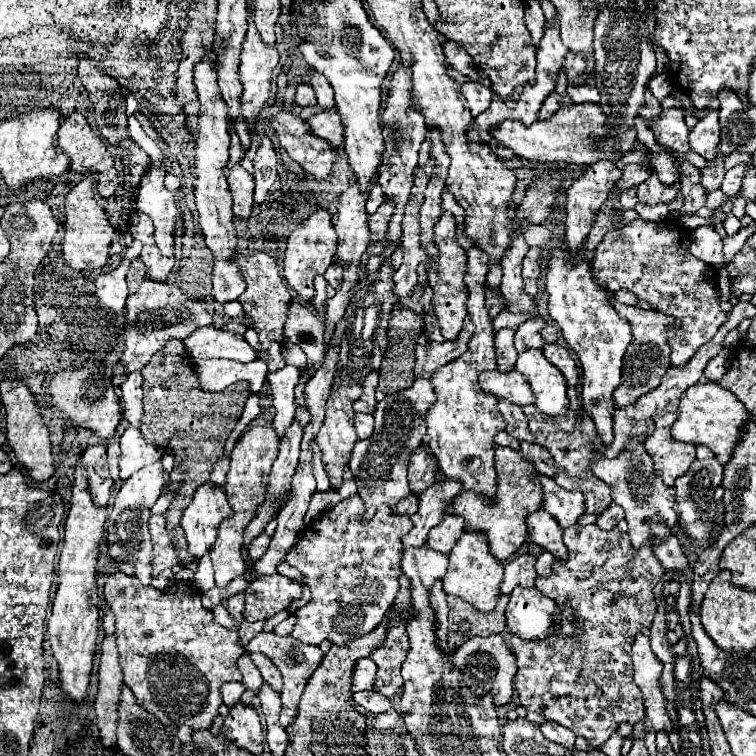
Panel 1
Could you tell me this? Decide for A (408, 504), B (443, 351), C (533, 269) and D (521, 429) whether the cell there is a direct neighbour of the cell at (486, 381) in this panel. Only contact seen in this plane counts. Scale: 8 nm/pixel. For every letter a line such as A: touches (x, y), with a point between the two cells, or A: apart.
A: apart
B: apart
C: apart
D: touches (509, 401)

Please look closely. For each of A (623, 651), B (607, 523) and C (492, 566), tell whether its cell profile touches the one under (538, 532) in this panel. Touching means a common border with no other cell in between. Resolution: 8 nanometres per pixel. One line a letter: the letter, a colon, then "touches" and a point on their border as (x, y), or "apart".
A: touches (565, 546)
B: apart
C: apart

